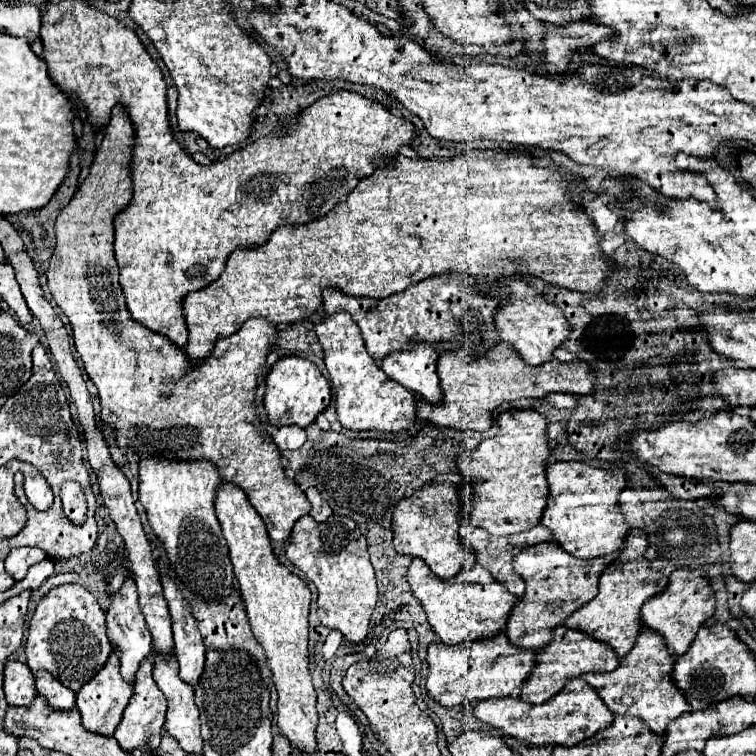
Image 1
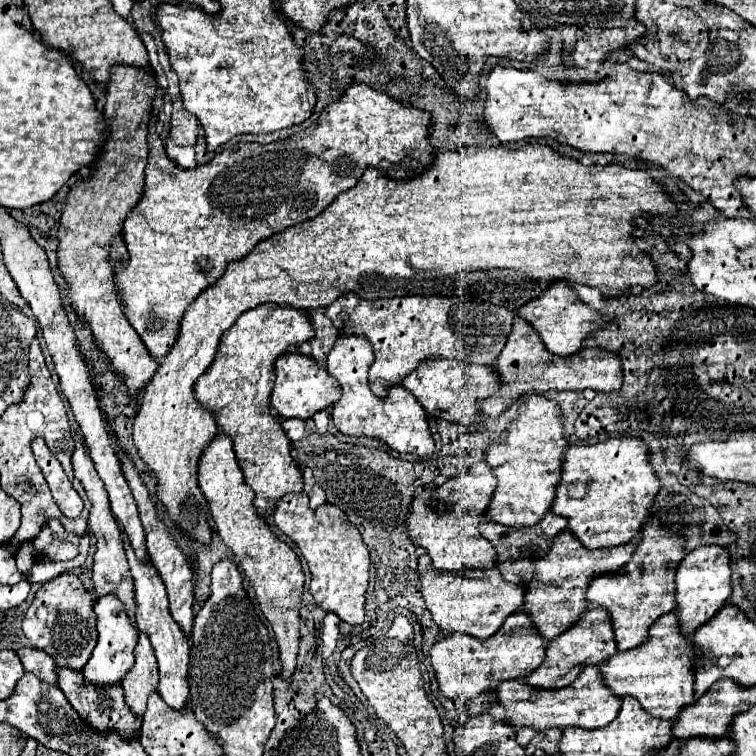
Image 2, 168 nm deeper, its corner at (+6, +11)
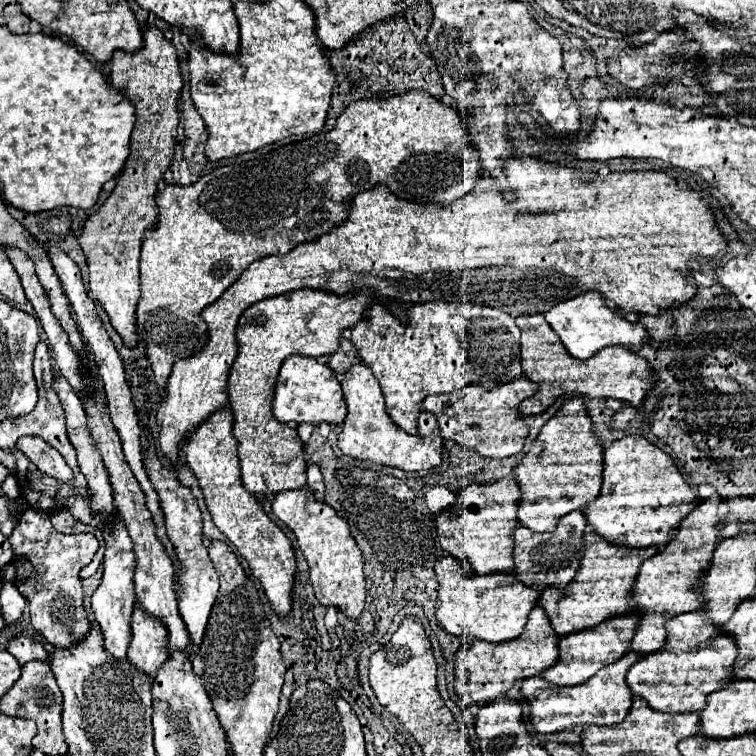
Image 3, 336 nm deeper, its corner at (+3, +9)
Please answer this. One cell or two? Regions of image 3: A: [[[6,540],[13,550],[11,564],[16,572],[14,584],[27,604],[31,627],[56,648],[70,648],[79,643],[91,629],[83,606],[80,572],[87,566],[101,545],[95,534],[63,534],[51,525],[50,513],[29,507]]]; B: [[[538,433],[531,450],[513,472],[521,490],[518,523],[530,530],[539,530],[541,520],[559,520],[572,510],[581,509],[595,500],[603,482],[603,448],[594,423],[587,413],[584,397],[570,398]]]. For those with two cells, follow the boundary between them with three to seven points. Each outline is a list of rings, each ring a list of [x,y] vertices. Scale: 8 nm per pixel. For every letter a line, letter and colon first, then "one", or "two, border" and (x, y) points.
A: one
B: one

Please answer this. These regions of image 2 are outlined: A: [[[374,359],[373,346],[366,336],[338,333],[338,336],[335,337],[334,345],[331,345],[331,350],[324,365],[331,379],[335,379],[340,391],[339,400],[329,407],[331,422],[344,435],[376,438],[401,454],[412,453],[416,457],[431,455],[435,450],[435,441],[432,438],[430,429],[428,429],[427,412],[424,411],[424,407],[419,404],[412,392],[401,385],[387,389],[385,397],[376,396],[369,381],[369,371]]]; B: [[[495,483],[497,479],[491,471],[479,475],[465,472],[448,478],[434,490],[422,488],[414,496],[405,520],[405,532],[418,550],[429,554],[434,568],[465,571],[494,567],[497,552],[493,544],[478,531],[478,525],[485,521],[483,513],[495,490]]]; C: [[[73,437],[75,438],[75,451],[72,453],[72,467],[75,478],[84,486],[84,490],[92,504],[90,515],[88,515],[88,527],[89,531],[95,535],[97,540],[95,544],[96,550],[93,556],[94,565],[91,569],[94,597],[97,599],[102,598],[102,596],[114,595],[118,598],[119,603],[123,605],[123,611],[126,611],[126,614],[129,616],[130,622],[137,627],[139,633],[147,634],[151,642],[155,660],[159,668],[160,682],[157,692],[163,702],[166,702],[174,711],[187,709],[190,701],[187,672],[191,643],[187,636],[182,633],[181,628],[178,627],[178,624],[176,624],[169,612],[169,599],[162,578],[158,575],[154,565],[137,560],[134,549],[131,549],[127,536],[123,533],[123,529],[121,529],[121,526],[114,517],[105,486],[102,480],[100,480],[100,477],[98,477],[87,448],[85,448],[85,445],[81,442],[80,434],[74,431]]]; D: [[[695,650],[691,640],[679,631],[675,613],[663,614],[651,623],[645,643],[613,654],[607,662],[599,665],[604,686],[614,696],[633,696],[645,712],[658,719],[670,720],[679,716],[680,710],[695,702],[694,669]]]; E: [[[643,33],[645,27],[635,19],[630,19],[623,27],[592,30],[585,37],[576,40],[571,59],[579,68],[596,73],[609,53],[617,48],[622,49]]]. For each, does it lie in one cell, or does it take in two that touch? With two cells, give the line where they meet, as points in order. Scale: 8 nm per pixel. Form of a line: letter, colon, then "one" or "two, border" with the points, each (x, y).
A: one
B: one
C: two, border (124, 534), (122, 536), (124, 552), (133, 580), (136, 625)
D: one
E: one

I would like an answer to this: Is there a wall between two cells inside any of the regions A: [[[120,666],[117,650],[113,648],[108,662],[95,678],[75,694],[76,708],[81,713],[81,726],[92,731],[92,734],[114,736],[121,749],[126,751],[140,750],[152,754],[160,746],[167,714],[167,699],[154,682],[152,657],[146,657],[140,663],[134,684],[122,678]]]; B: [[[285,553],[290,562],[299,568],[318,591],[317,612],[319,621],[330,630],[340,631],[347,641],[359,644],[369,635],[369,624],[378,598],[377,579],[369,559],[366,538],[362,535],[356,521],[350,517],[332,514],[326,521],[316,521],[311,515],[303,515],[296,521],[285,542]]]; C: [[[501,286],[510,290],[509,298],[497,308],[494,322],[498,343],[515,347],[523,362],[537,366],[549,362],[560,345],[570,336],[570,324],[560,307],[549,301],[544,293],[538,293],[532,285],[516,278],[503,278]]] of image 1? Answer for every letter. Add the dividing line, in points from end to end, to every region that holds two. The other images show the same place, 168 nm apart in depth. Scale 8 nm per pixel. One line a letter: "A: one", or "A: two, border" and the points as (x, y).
A: two, border (133, 684), (131, 697), (123, 710), (113, 735)
B: one
C: one

